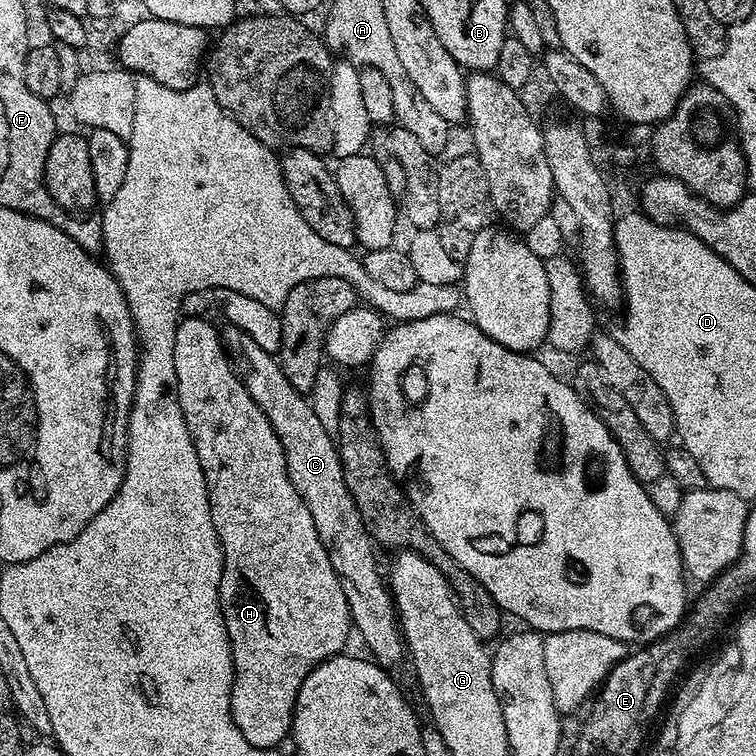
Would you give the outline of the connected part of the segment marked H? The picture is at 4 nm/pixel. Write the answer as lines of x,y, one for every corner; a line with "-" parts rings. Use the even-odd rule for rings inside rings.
192,316
181,319
176,326
176,333
174,334
174,374
178,374
178,398
182,406
182,414
186,418
186,426
192,435
194,446
198,450
198,462
202,462
202,474
206,478
206,490
210,498
210,514
214,522
214,530
220,539
220,549
224,552
224,569
222,570
222,582
220,583
220,609
224,615
224,625
228,631
230,638
230,646
232,647
232,661
234,662
234,682
232,683
232,717
234,718
234,726
238,726
238,730
242,734
242,738
246,738
246,742
250,742
250,746
255,748
270,748
275,749
276,744
280,744
289,739
292,731
292,715
294,714
294,706
298,698
298,690
302,686
302,682
306,678
306,674
310,674
310,670
314,670
314,666
318,666
323,660
329,660
332,656
341,655
345,651
344,643
348,640
348,635
353,635
354,625
352,622
352,615
350,614
350,606
348,599
344,593
343,587
340,583
340,576
334,570
334,566
330,562
330,558
326,554
326,550
322,546
322,538
318,538
318,530
314,530
314,518
310,518
310,510
306,510
306,502
302,502
302,498
298,494
298,490
294,490
294,486
288,477
288,467
286,466
286,458
282,450
282,442
278,442
278,434
274,434
274,430
270,426
270,422
266,418
266,414
262,414
262,410
258,406
258,402
254,402
254,398
250,398
250,394
246,390
246,386
242,386
242,382
237,378
235,370
232,368
232,362
228,359
228,354
224,350
224,342
222,339
221,329
215,328
208,320
203,320
200,316

